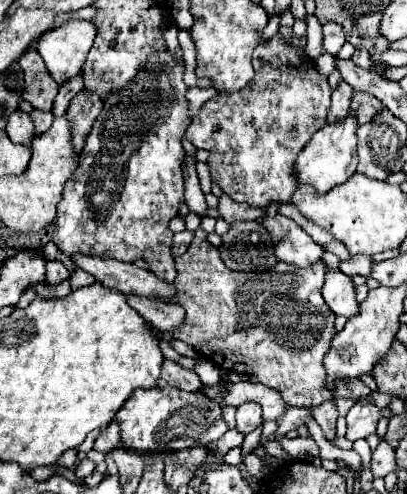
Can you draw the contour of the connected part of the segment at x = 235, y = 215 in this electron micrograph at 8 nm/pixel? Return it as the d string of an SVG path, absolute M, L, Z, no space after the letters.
M225 194L219 198L217 210L219 210L221 218L225 222L229 222L229 224L235 222L235 220L261 220L265 216L265 210L263 208L253 208L249 204L239 204L239 202L231 200Z

